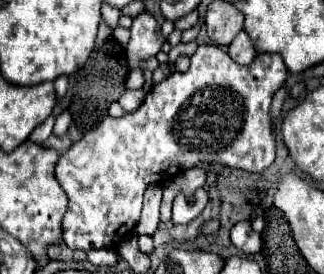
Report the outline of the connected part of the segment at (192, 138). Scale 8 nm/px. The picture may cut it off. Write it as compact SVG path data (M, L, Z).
M201 43L197 47L197 51L191 55L191 67L189 71L185 73L179 73L179 71L173 71L165 81L161 81L159 85L153 85L153 89L149 91L149 95L145 97L143 105L133 111L133 113L125 113L121 119L113 119L113 117L105 117L99 127L91 129L89 133L85 133L77 143L73 143L67 153L63 153L55 165L55 177L59 181L59 185L63 187L67 199L69 199L69 205L67 205L67 211L63 215L63 221L61 221L61 231L63 231L63 241L69 249L81 249L81 251L91 251L91 249L103 249L109 245L109 249L113 245L119 245L123 239L129 237L129 231L133 233L139 217L141 217L141 203L143 203L143 193L149 185L161 185L161 183L167 183L171 177L175 177L177 173L183 173L195 165L203 165L203 163L223 163L223 165L229 165L229 167L239 167L239 169L245 169L245 171L265 171L273 161L275 161L275 147L273 147L273 135L271 135L271 117L269 117L269 107L271 107L271 99L275 95L277 89L281 89L285 85L285 79L287 79L287 67L281 59L281 55L273 55L273 53L265 53L265 55L257 55L253 59L251 65L247 67L241 67L237 65L235 61L231 61L231 57L219 49L217 45L207 45L207 43Z

